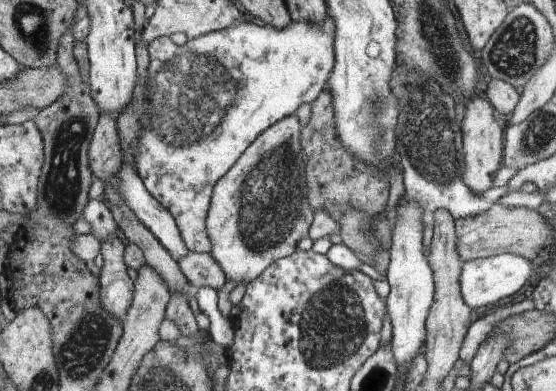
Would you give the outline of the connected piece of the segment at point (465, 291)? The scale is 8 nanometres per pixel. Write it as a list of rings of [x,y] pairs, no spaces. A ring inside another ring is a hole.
[[[510,253],[475,258],[463,262],[458,282],[460,283],[460,294],[464,304],[471,310],[476,307],[490,307],[493,303],[497,303],[499,299],[517,293],[523,287],[525,281],[529,281],[529,277],[534,273],[536,263],[537,261],[534,259]]]

